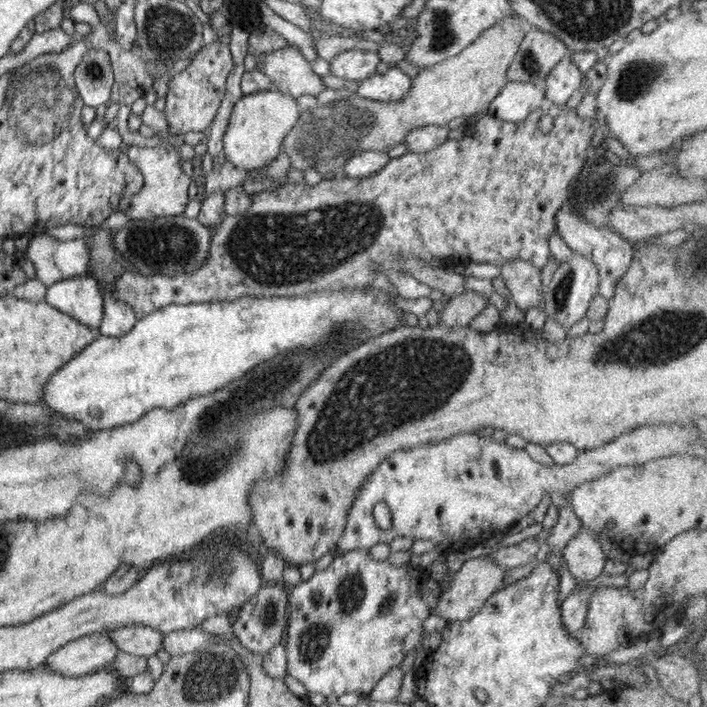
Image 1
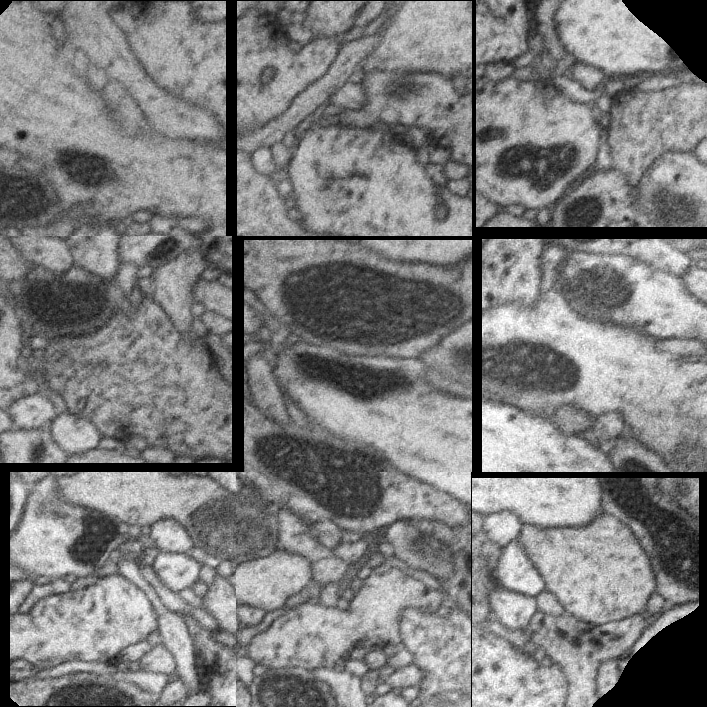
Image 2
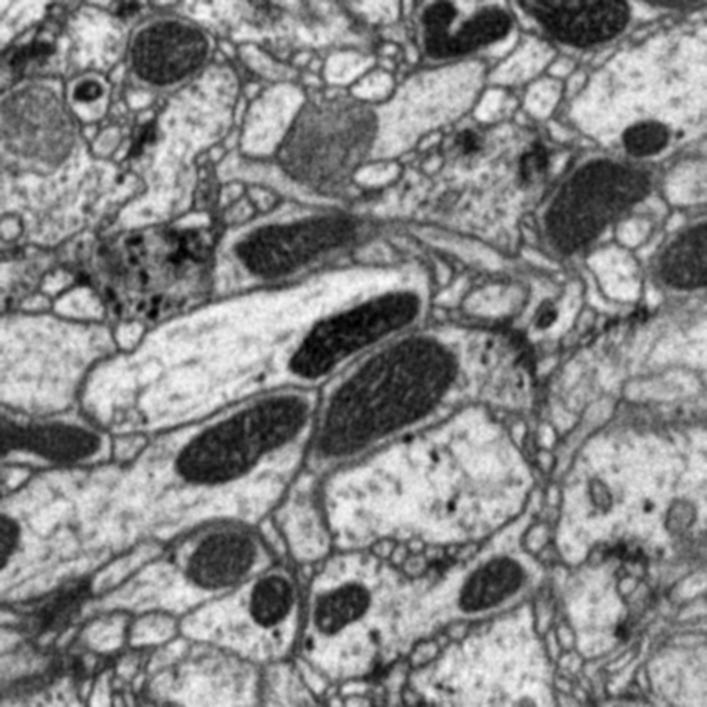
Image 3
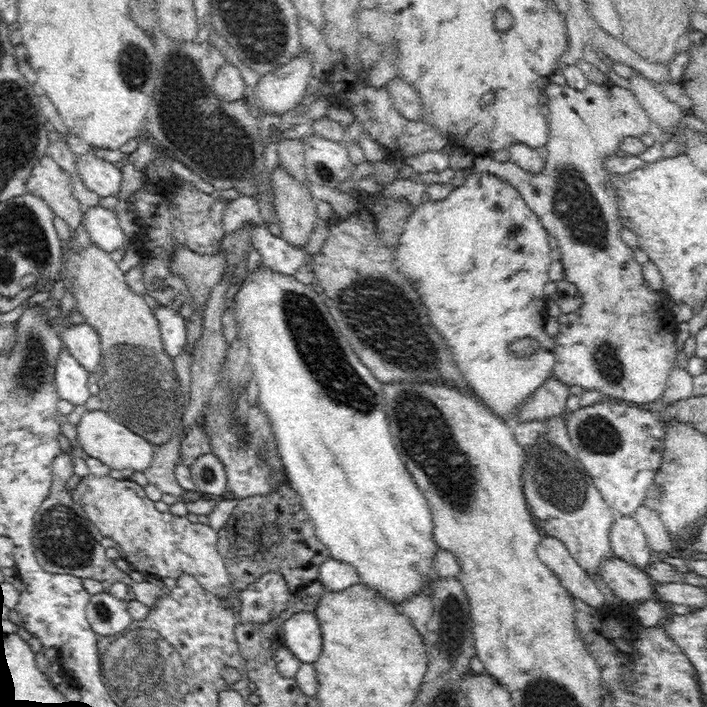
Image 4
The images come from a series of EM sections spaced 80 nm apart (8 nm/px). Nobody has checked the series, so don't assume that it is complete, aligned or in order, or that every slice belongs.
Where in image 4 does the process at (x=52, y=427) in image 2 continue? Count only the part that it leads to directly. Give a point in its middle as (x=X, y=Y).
(x=102, y=223)

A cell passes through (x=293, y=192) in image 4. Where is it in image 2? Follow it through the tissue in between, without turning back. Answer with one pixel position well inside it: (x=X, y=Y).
(x=217, y=297)

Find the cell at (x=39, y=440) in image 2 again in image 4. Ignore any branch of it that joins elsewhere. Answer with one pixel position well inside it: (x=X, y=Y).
(x=48, y=180)

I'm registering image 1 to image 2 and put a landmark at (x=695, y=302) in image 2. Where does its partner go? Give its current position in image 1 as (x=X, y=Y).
(x=148, y=620)

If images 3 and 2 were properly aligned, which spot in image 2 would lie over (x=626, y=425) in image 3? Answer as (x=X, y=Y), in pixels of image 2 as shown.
(x=185, y=121)

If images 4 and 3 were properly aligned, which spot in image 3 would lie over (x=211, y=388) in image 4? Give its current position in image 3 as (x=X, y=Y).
(x=326, y=217)

